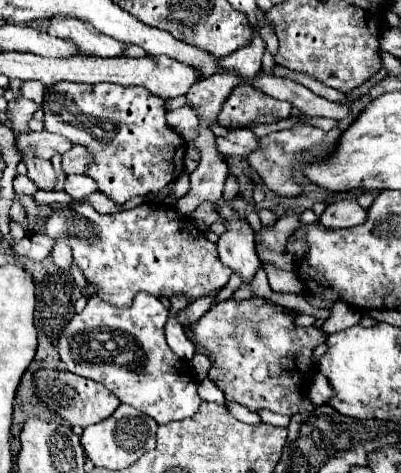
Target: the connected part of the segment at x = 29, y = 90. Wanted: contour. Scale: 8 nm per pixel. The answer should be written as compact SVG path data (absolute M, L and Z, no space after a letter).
M23 82L21 92L23 92L23 96L27 96L27 98L35 100L37 104L41 104L43 102L43 94L45 94L45 86L41 82Z

